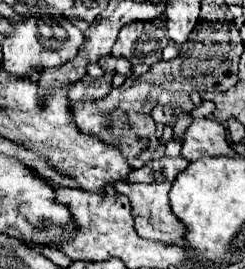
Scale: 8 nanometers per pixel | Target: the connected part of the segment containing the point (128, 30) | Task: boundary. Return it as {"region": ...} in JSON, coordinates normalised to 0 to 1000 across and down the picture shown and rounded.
{"region":[[[539,78],[490,108],[457,204],[498,204],[539,242],[588,234],[612,249],[661,212],[661,182],[686,160],[678,108],[637,78]]]}

